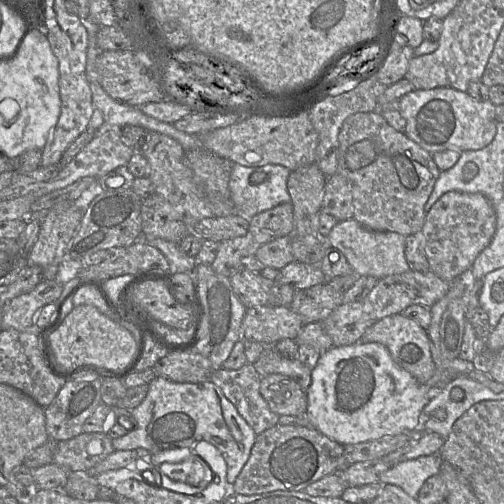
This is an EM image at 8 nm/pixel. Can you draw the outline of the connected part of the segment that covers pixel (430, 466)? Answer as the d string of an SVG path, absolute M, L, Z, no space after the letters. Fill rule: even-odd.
M438 452L437 454L401 462L385 471L380 476L378 483L398 486L409 496L417 499L424 482L439 474L442 461Z

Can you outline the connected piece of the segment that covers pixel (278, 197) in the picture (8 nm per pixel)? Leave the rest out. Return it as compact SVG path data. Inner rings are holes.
M232 164L229 186L234 212L251 219L255 215L279 204L292 202L287 188L290 173L291 170L278 164L267 164L260 167ZM256 172L266 173L266 179L261 184L252 184L250 182L250 176Z

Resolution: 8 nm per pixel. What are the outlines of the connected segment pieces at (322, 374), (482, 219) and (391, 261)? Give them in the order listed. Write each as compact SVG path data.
M357 342L348 346L332 346L322 352L311 370L312 382L307 390L308 407L305 417L310 426L331 440L346 446L377 440L388 435L414 431L419 416L438 388L418 382L408 371L398 366L381 343Z
M449 191L444 193L426 214L421 237L423 253L430 265L430 271L444 281L452 282L463 272L469 270L479 255L488 246L496 229L496 214L490 201L480 193Z
M351 218L338 222L325 240L344 254L355 274L381 279L410 270L404 254L405 239L406 236L396 232L370 230Z

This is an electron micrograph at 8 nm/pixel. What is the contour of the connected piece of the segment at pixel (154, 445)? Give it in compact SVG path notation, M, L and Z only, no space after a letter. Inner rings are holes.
M157 376L149 383L142 403L131 410L131 414L135 426L126 435L113 439L115 451L145 449L154 454L190 448L199 441L206 441L215 446L225 459L230 486L247 463L257 436L222 390L211 381L178 383Z

